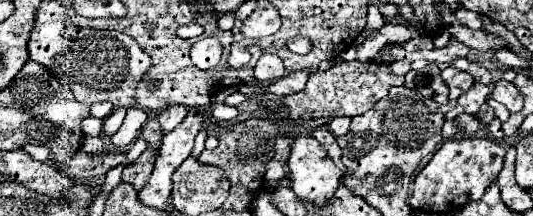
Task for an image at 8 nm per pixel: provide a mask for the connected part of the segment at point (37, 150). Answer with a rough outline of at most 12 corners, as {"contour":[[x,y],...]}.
{"contour":[[45,145],[23,147],[35,161],[47,161],[49,149]]}

